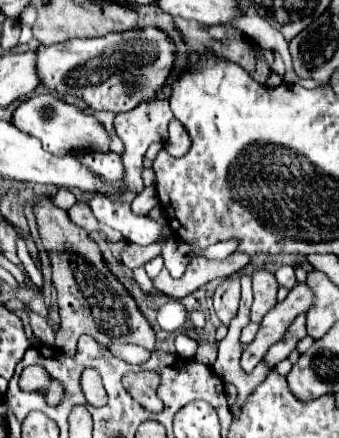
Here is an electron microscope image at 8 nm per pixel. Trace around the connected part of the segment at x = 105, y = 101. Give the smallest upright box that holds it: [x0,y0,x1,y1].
[36,27,176,113]

